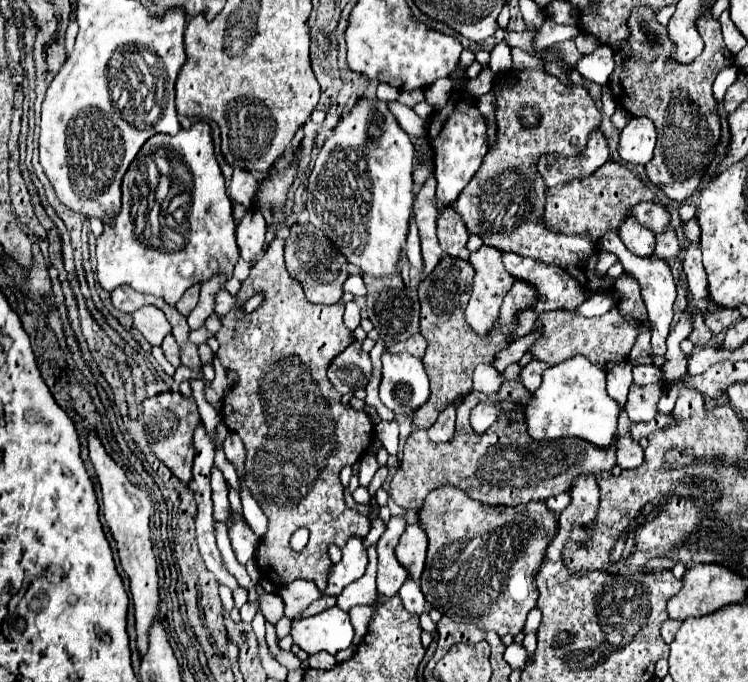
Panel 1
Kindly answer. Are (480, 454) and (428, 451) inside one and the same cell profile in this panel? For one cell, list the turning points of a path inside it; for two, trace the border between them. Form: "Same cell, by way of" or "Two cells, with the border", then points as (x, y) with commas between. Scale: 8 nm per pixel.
Same cell, by way of (469, 468)

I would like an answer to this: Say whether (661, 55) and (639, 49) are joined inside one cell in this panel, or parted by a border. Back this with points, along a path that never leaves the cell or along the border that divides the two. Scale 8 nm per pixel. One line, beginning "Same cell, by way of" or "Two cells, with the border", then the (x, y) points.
Same cell, by way of (650, 55)

